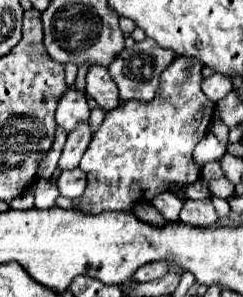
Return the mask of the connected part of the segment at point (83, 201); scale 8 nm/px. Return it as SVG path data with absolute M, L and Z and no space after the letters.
M176 57L162 73L158 95L150 103L140 101L126 101L118 109L110 111L90 141L82 161L80 169L88 177L88 187L84 195L72 205L72 209L78 209L86 215L98 215L104 211L132 211L134 203L138 201L150 201L158 193L168 191L172 185L184 187L200 179L200 167L192 157L192 151L196 143L208 133L212 115L214 115L214 103L204 97L200 89L200 69L202 61L194 61L192 57Z

